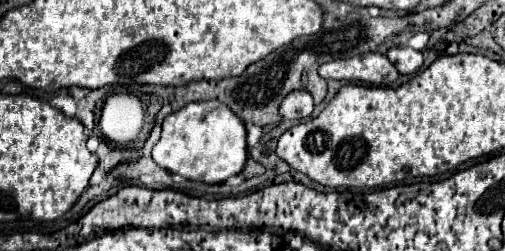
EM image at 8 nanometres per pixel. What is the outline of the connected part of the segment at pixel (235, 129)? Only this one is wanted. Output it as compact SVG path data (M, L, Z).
M216 100L188 104L164 118L162 136L152 148L152 158L164 170L180 174L188 180L220 184L226 178L242 172L246 164L248 152L244 122L236 118L236 114L226 108L226 104Z

